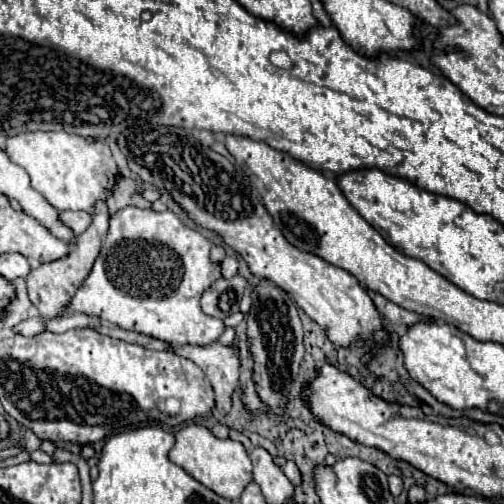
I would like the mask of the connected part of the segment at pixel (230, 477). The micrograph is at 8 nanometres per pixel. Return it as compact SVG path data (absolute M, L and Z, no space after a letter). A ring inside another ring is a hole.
M198 423L186 425L176 433L176 443L168 453L168 459L180 465L186 473L190 473L204 487L232 501L236 501L240 493L244 491L244 487L252 481L252 463L244 445L232 439L218 439L212 435L208 427L198 425Z

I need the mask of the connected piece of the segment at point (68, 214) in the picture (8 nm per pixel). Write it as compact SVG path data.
M60 211L60 221L70 227L76 235L82 233L88 225L90 225L90 213L84 213L84 211Z

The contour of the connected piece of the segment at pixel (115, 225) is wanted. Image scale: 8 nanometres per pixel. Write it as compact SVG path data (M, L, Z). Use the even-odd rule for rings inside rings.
M128 205L110 215L110 229L104 237L100 255L96 257L90 275L70 299L68 309L98 317L126 331L138 331L170 345L210 345L218 341L218 337L226 329L220 319L212 319L200 309L200 295L210 287L212 281L222 277L220 263L214 263L210 259L210 249L212 241L202 233L190 229L172 211L156 213L154 209L138 209L134 205Z

